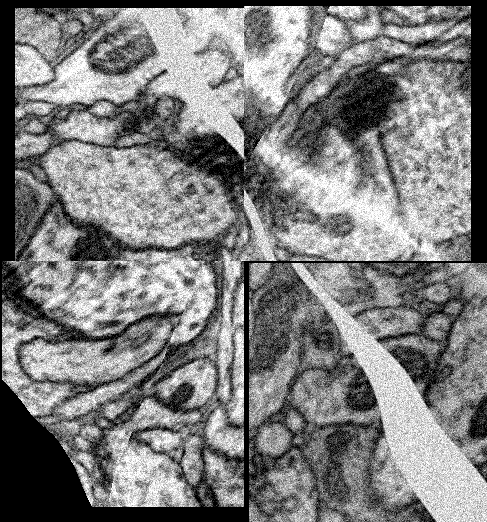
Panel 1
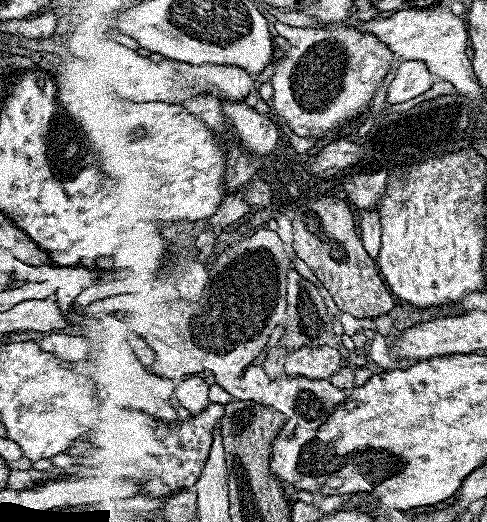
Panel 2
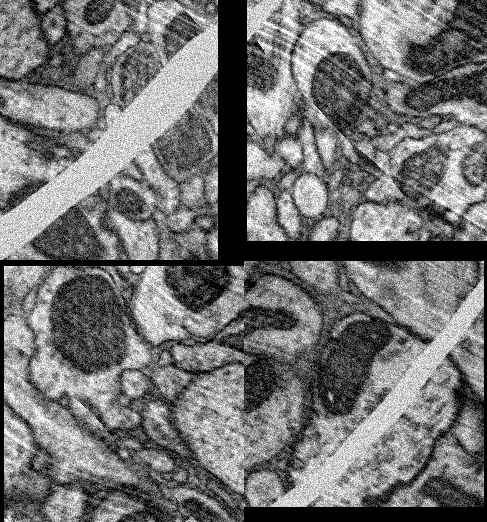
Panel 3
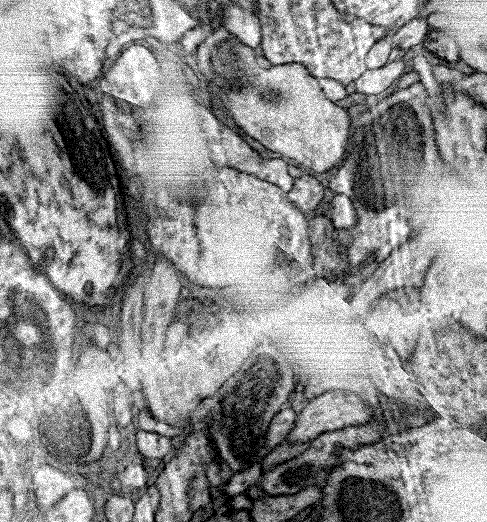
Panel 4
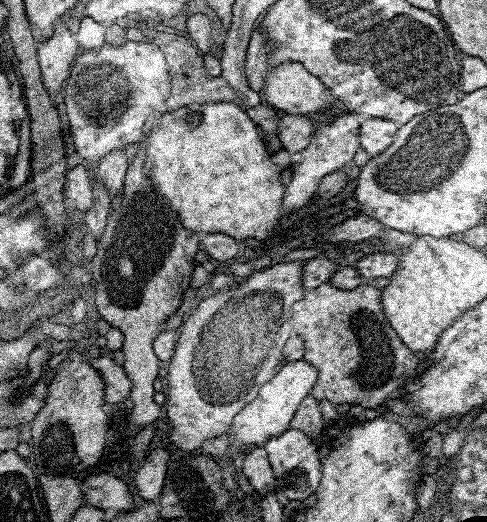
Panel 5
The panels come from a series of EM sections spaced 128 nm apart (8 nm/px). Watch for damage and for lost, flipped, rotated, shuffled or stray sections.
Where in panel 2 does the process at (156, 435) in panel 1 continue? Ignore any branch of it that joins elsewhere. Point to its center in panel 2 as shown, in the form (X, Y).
(69, 348)

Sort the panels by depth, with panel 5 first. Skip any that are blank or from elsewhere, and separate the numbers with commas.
5, 4, 3, 2, 1

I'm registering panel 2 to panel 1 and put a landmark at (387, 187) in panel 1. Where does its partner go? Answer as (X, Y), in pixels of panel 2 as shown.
(377, 205)

